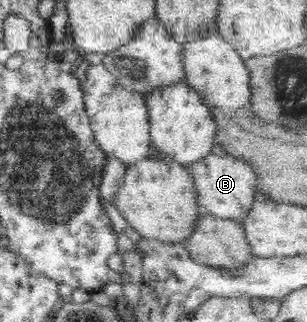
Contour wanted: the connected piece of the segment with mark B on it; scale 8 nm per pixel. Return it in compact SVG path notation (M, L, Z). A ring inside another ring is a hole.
M211 154L200 163L188 167L196 181L200 195L200 205L210 215L223 220L244 221L250 216L256 204L256 191L259 186L258 176L248 161L237 159L232 155Z

